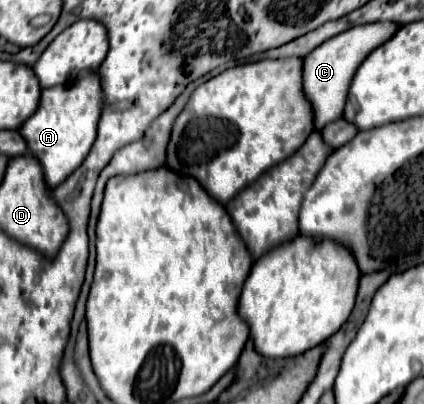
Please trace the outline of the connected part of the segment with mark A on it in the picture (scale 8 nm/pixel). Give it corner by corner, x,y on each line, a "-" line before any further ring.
81,72
75,84
71,86
45,88
41,92
39,108
19,128
19,134
27,142
29,154
33,154
39,160
45,184
49,188
59,186
85,160
97,136
101,102
103,96
97,72

